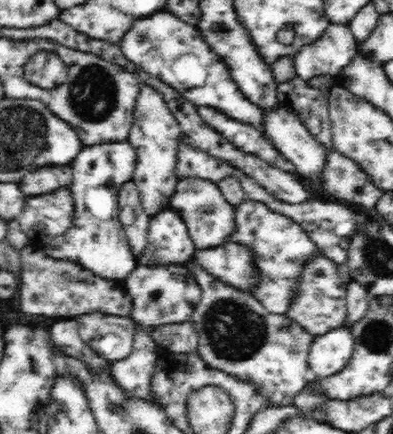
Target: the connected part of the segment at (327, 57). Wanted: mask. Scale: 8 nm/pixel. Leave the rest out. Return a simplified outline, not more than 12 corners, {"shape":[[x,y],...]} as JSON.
{"shape":[[329,23],[294,57],[303,81],[336,77],[358,53],[350,27]]}

